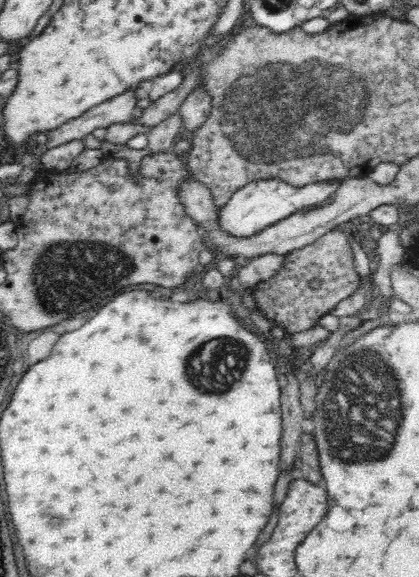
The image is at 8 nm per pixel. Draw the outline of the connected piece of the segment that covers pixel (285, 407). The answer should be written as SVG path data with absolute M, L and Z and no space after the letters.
M287 372L287 384L280 388L281 414L283 414L283 436L281 436L281 460L283 466L289 466L295 460L297 442L301 434L301 422L303 422L303 410L299 400L299 380L291 378L293 372Z

